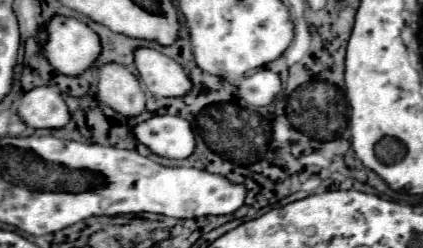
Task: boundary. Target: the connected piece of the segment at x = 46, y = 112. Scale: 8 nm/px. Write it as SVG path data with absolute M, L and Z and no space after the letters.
M35 87L25 93L19 105L19 115L35 129L61 129L71 121L63 97L51 87Z

